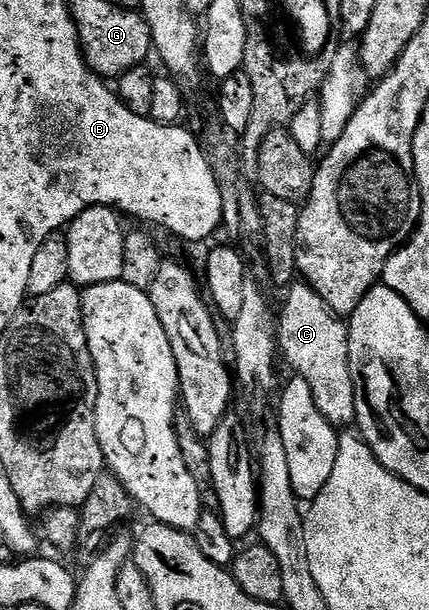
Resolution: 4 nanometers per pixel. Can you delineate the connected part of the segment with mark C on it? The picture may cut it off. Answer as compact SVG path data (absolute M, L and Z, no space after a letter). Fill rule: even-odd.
M298 284L298 286L293 286L289 290L289 295L285 298L285 303L281 306L281 316L279 312L279 321L275 326L275 335L277 340L277 345L279 347L280 357L285 358L285 362L294 371L292 372L296 377L303 379L307 385L311 388L313 393L313 403L319 408L319 412L322 416L329 421L335 428L341 428L344 422L352 423L357 416L357 409L355 408L355 392L353 391L353 381L351 380L351 368L349 367L349 327L338 315L334 314L330 310L329 306L326 305L325 301L315 293L309 286L304 284Z

